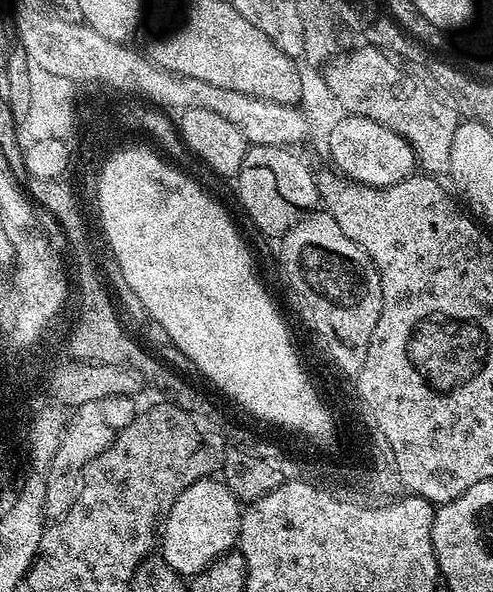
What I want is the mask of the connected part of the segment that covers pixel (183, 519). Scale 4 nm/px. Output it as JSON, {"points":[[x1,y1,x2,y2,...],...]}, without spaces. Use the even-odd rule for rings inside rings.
{"points":[[209,476,190,484,178,500,174,500,174,508,166,516,164,525,158,535,158,554,164,559,164,563,181,576,201,574,209,564,223,554,229,553,240,541,240,516,242,503,240,499,230,492,230,488,219,477]]}

